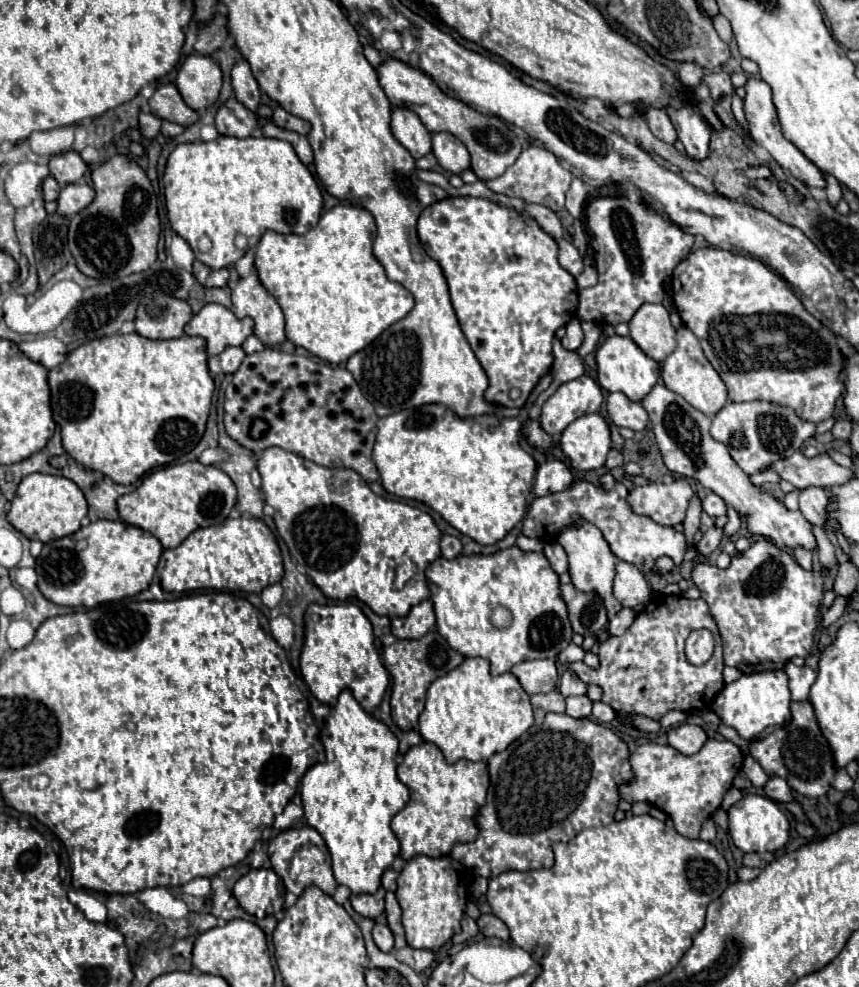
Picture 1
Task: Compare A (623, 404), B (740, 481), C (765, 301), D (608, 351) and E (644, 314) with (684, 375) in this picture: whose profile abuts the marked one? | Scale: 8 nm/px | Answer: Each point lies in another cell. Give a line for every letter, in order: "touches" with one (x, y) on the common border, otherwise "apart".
A: apart
B: touches (685, 399)
C: touches (708, 359)
D: touches (659, 372)
E: touches (674, 349)

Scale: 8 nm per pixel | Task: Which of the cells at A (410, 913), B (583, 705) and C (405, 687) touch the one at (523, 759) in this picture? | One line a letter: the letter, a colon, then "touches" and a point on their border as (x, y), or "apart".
A: touches (460, 862)
B: touches (577, 718)
C: apart

